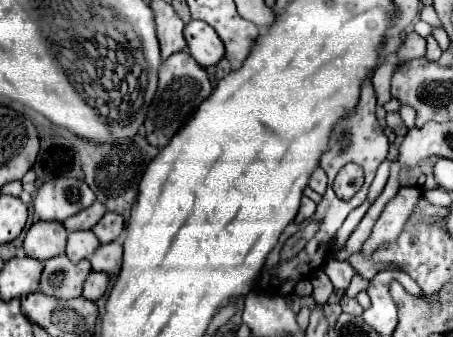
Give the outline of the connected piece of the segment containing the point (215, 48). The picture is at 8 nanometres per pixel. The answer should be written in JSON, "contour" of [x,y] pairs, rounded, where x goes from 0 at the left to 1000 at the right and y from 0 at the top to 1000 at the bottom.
{"contour":[[[419,59],[406,83],[406,107],[419,142],[424,172],[459,202],[468,190],[481,190],[494,166],[494,131],[486,125],[481,101],[468,89],[468,77],[442,65],[442,59]]]}

